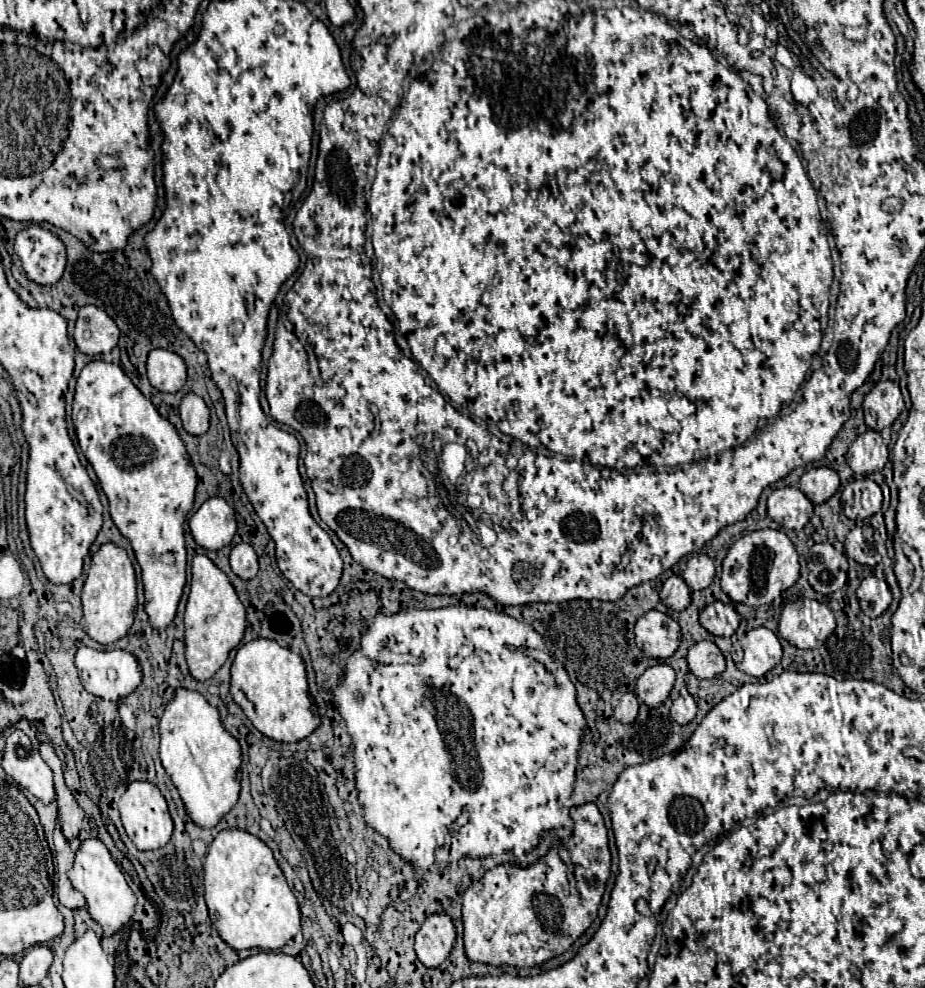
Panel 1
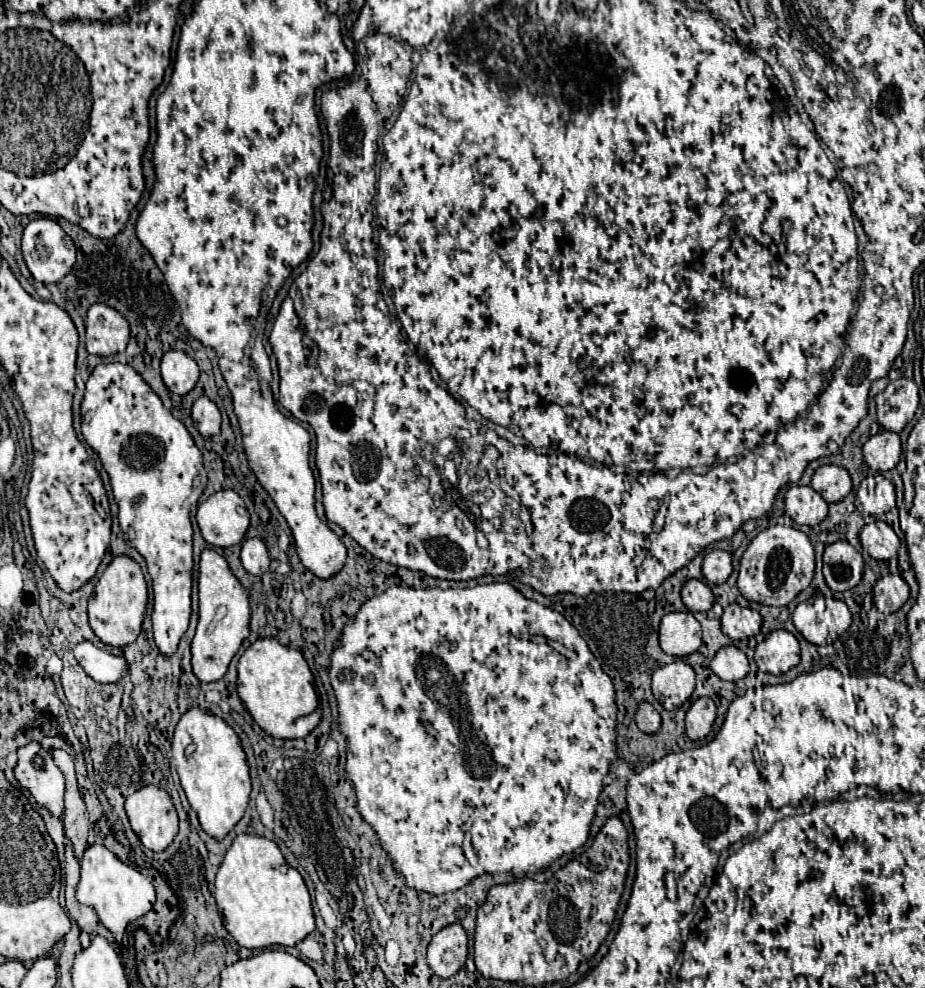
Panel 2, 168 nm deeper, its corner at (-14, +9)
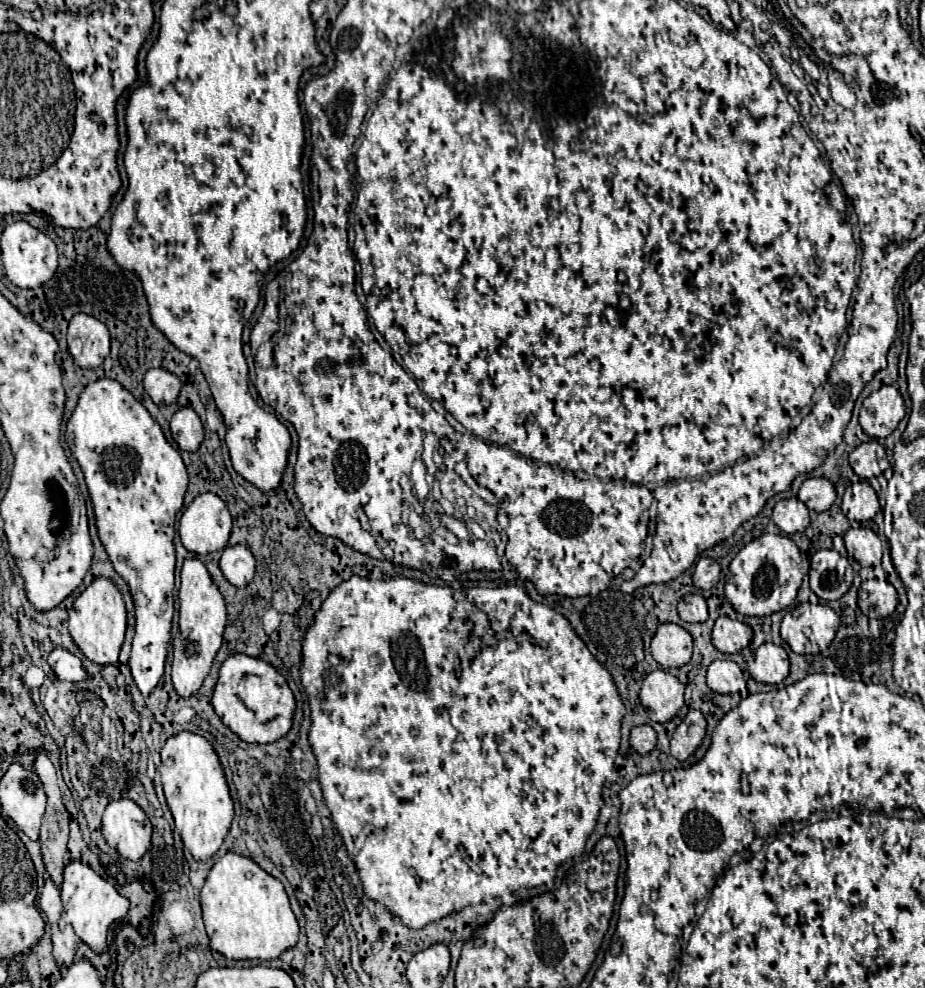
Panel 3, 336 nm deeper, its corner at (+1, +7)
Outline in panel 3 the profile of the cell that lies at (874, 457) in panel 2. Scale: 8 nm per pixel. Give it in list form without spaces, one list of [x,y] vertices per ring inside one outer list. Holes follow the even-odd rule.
[[[870,440],[850,452],[850,466],[860,478],[872,478],[888,470],[890,462],[886,458],[886,450],[876,440]]]

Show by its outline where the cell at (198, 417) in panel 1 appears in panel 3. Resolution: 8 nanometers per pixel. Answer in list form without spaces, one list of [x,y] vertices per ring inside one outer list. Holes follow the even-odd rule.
[[[180,408],[176,410],[176,414],[172,416],[170,422],[172,428],[172,438],[176,440],[176,444],[182,450],[198,450],[202,438],[204,438],[204,428],[202,422],[198,418],[198,414],[194,412],[194,408]]]

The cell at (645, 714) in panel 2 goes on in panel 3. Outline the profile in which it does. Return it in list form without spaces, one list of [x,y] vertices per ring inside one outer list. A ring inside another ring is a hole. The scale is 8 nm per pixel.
[[[650,724],[634,726],[634,730],[630,732],[630,746],[636,752],[640,752],[640,754],[650,752],[656,746],[656,732],[654,732],[654,728]]]

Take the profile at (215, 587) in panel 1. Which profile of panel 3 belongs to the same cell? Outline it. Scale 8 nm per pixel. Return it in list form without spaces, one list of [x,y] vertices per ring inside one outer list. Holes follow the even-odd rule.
[[[198,558],[184,560],[182,566],[182,584],[180,584],[180,640],[174,640],[174,658],[172,658],[172,682],[180,696],[188,698],[194,694],[204,678],[210,672],[212,660],[222,646],[222,634],[226,626],[226,604],[212,582],[210,572]]]

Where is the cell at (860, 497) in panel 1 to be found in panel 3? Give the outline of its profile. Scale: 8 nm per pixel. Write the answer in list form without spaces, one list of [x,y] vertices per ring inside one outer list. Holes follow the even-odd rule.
[[[866,480],[852,482],[842,498],[842,512],[850,521],[864,522],[881,510],[876,490]]]

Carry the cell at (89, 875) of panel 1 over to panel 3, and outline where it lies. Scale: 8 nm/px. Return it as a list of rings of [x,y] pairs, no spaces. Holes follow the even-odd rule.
[[[70,860],[66,864],[64,882],[60,890],[62,890],[62,902],[64,902],[64,910],[60,916],[60,928],[64,928],[64,924],[70,924],[74,932],[80,936],[80,940],[86,942],[96,954],[104,952],[108,946],[106,944],[108,928],[112,922],[122,920],[128,914],[130,900],[122,896],[110,880],[96,874],[88,864],[80,860]]]

